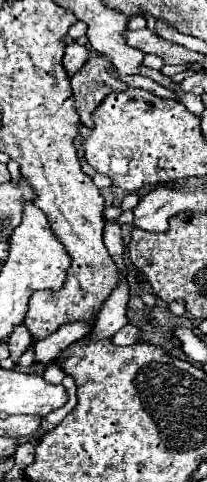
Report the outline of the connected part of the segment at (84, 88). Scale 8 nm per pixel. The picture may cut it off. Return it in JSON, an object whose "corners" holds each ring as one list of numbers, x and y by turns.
{"corners":[[97,54,91,56,85,66,73,74,71,88,75,96,75,108,85,126,91,128,91,112,109,92,121,92,129,86,113,74,113,64,109,58]]}

